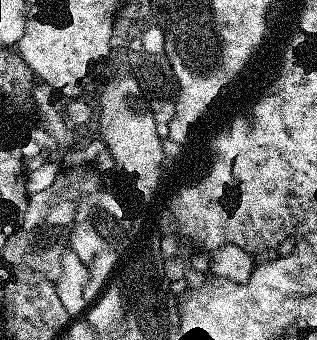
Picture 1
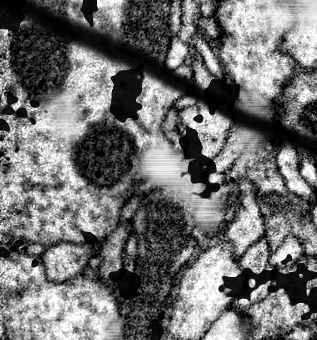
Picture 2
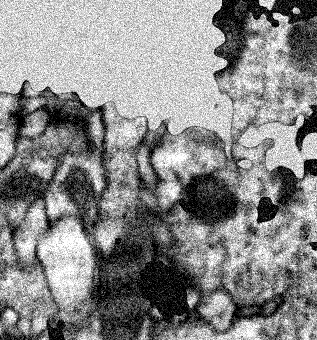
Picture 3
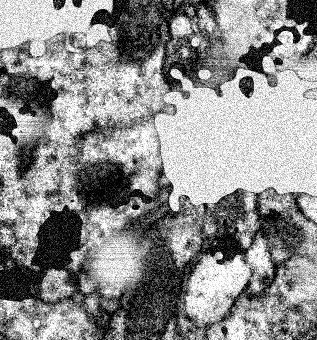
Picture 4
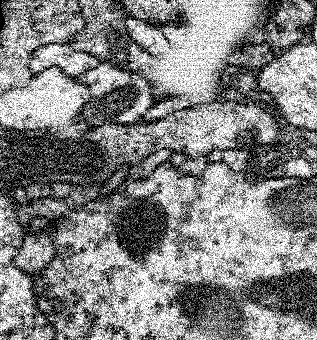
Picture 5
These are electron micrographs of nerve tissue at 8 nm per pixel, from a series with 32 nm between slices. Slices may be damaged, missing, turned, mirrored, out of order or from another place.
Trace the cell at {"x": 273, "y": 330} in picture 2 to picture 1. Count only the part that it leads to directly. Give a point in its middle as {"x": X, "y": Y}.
{"x": 32, "y": 320}

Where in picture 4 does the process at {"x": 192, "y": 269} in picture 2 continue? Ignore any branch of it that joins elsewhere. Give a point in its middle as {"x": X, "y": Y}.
{"x": 216, "y": 281}

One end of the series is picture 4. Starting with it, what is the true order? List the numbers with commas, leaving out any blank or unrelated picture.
4, 3, 1, 5, 2

